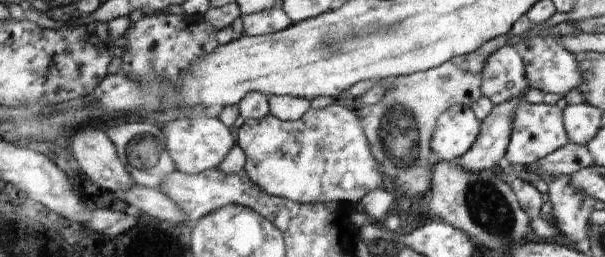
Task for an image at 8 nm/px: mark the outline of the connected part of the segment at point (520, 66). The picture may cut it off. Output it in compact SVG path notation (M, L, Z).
M512 45L495 50L487 58L482 71L482 96L495 106L525 94L528 82L525 66L526 61Z

